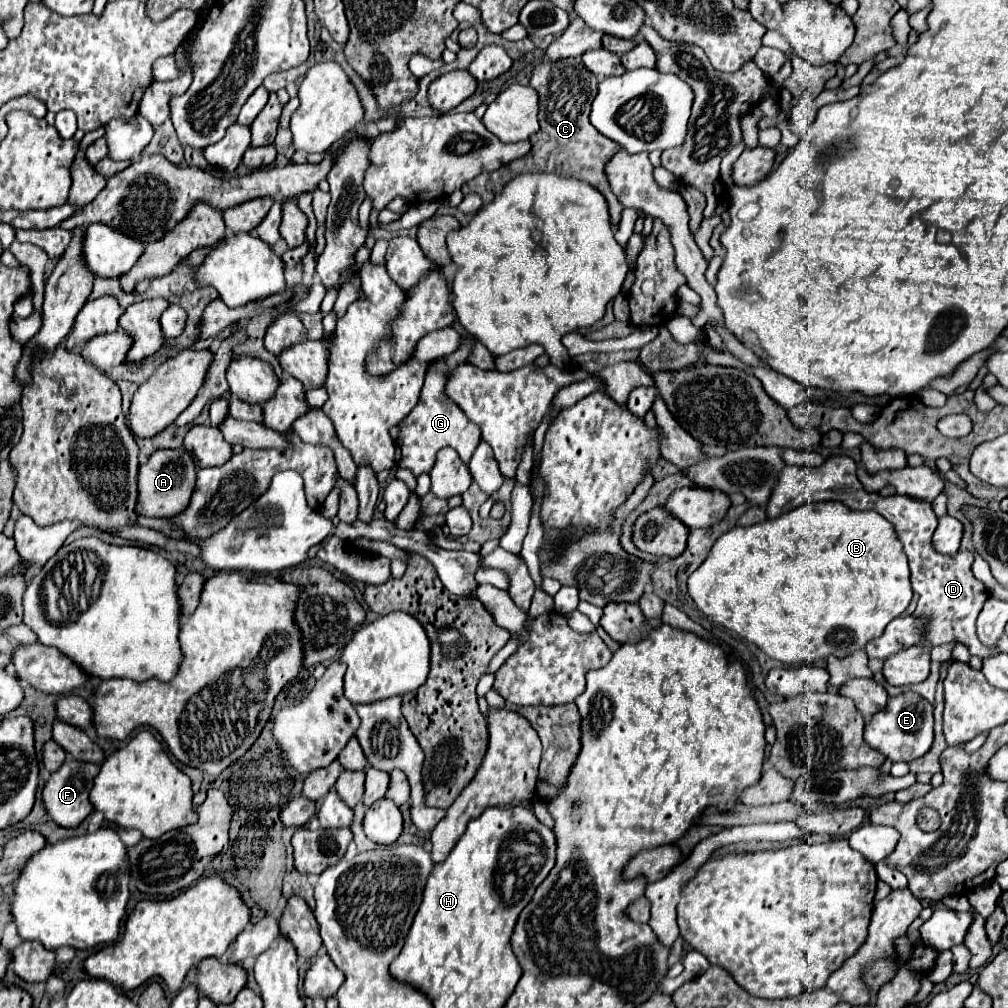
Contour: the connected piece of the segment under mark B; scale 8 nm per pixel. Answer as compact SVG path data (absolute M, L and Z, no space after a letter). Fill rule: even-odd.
M814 502L814 504L804 504L798 506L786 514L780 514L772 520L752 524L752 526L736 526L724 536L720 536L708 558L688 576L688 592L692 594L692 600L696 606L714 622L722 624L728 630L734 630L738 636L746 638L748 642L756 644L760 650L764 650L770 658L776 658L784 664L804 664L804 662L814 662L820 658L836 656L836 658L846 658L854 654L856 650L862 650L870 640L882 636L884 628L888 622L898 618L910 604L912 600L912 588L910 588L910 572L908 572L908 562L906 554L902 552L902 544L896 536L894 526L882 518L878 512L862 512L862 510L852 510L846 508L842 502Z

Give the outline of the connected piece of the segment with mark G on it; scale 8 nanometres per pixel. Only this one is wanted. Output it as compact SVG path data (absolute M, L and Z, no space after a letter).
M454 320L452 328L456 332L460 332L460 336L462 336L462 344L460 344L458 352L454 352L446 358L438 358L438 360L430 362L420 400L414 406L414 410L410 412L410 416L400 422L400 438L396 440L396 466L412 470L416 476L422 474L422 472L430 472L430 468L434 466L434 460L436 460L436 452L440 448L452 446L458 452L458 456L464 462L468 462L472 458L476 446L480 444L480 428L474 422L470 422L466 418L466 414L458 408L458 404L454 404L444 392L448 374L456 366L468 362L468 356L474 348L474 338L462 328L462 324L458 324L458 320Z

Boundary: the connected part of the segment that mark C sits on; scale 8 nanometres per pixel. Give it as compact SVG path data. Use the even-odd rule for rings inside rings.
M566 58L566 60L556 60L556 62L542 62L532 70L530 76L530 86L538 92L540 96L540 132L530 136L532 150L524 158L518 158L496 172L482 172L474 180L466 182L462 186L462 194L480 194L484 204L490 204L496 194L502 192L502 188L508 184L510 178L516 178L518 174L524 172L542 172L542 170L558 170L558 174L566 176L576 176L578 180L584 180L592 186L596 186L604 198L608 200L610 206L610 218L612 224L616 226L620 222L620 212L622 204L618 198L612 194L610 184L604 174L604 164L612 158L612 154L620 148L616 142L610 138L602 136L588 120L590 116L590 104L596 96L598 90L598 78L592 72L586 72L586 66L582 64L580 58Z

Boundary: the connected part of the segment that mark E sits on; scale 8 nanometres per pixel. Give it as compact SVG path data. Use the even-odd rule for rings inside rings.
M914 692L890 698L886 708L866 722L864 740L870 748L882 752L892 762L912 762L930 750L934 740L934 706Z

